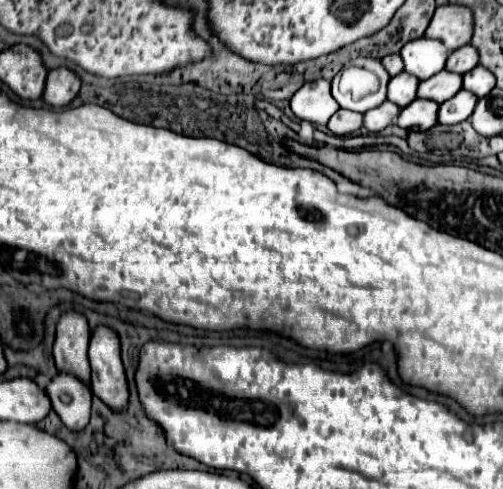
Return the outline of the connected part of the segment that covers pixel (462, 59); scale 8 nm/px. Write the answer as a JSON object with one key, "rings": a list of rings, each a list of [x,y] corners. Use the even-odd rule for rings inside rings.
{"rings":[[[465,45],[465,47],[455,49],[455,53],[449,55],[445,69],[453,71],[453,73],[459,73],[459,75],[465,75],[477,63],[479,63],[479,51],[473,45]]]}

